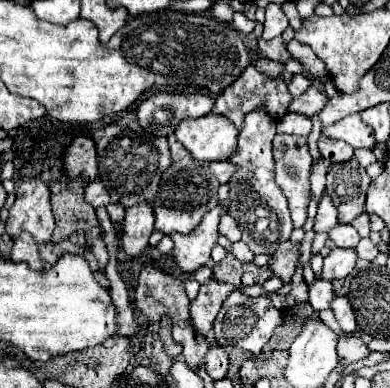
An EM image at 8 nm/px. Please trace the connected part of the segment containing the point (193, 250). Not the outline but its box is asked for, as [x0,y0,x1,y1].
[171,204,223,274]

